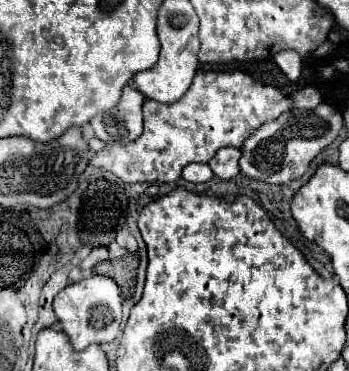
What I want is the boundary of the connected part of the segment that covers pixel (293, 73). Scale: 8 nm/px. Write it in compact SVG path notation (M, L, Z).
M281 50L275 56L275 62L277 62L277 66L283 70L283 74L289 80L297 80L299 78L303 64L301 64L301 56L295 50Z

